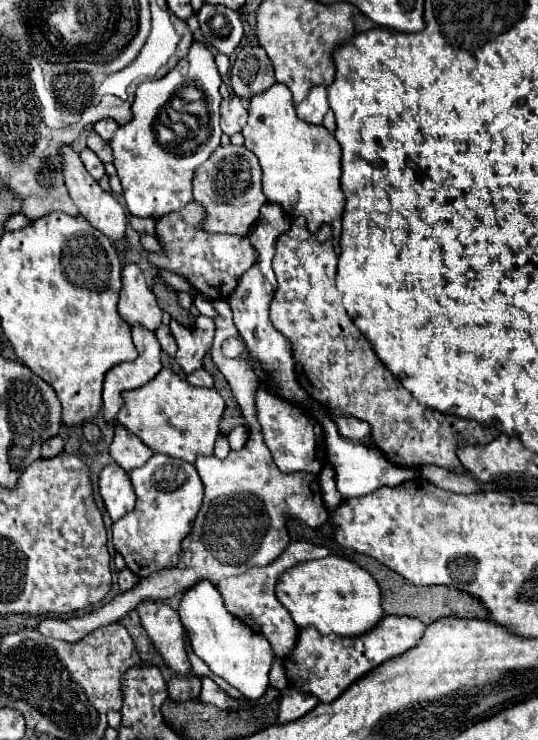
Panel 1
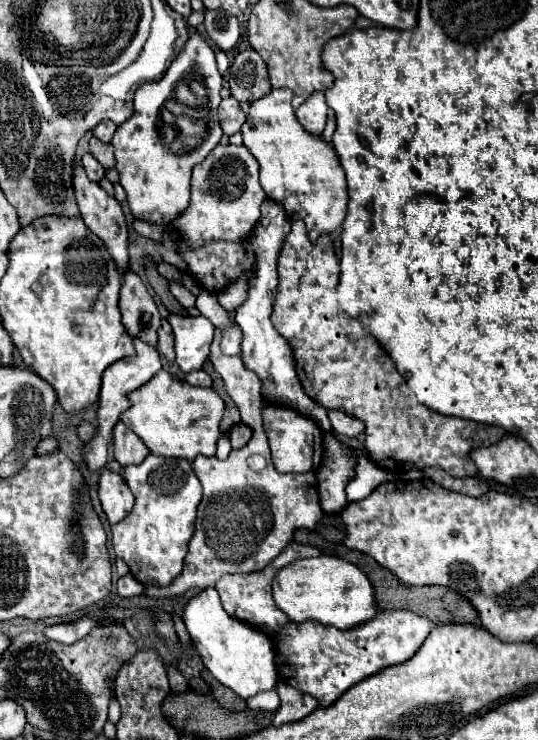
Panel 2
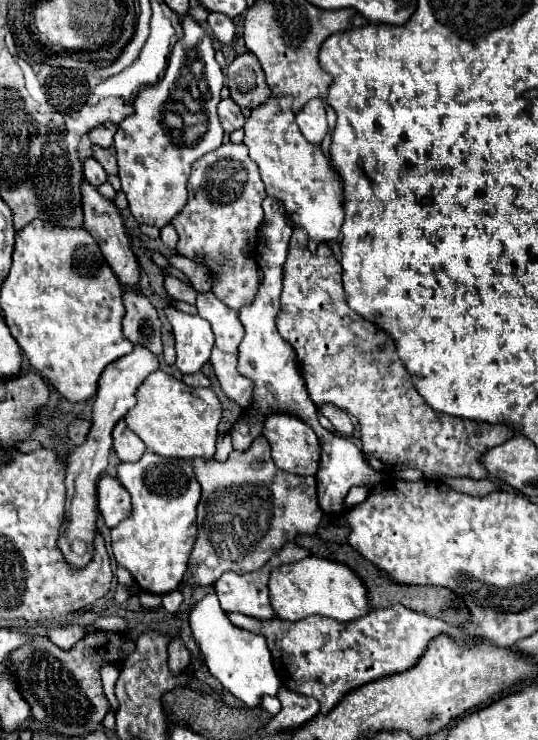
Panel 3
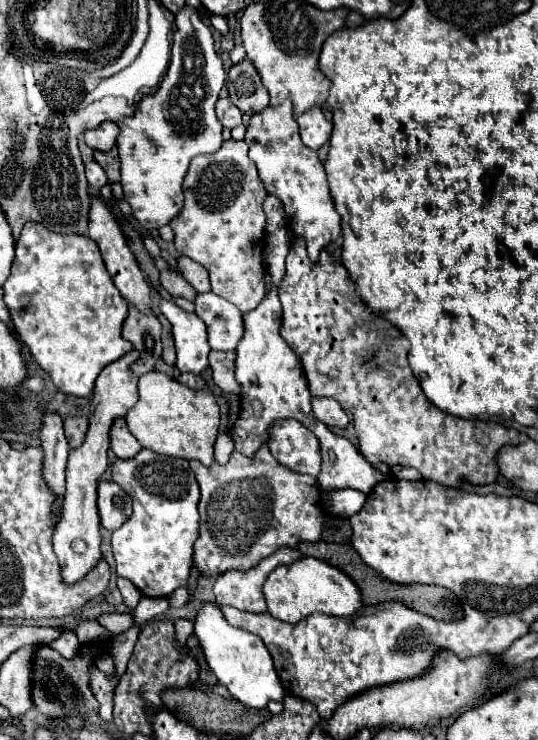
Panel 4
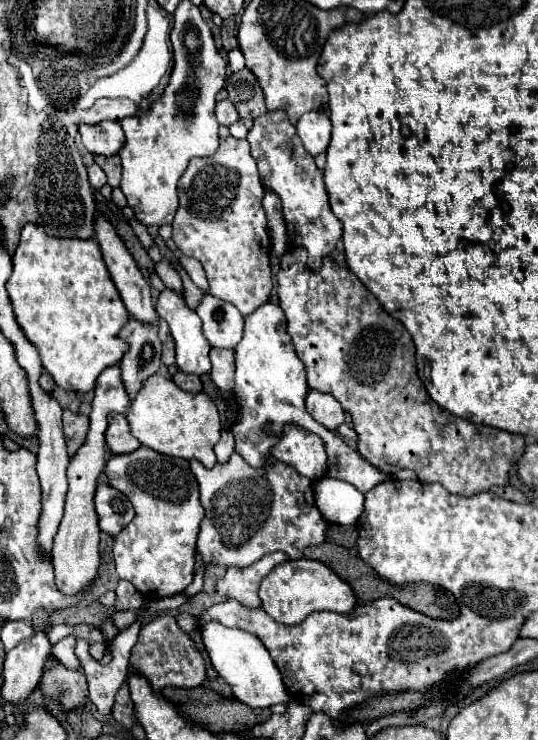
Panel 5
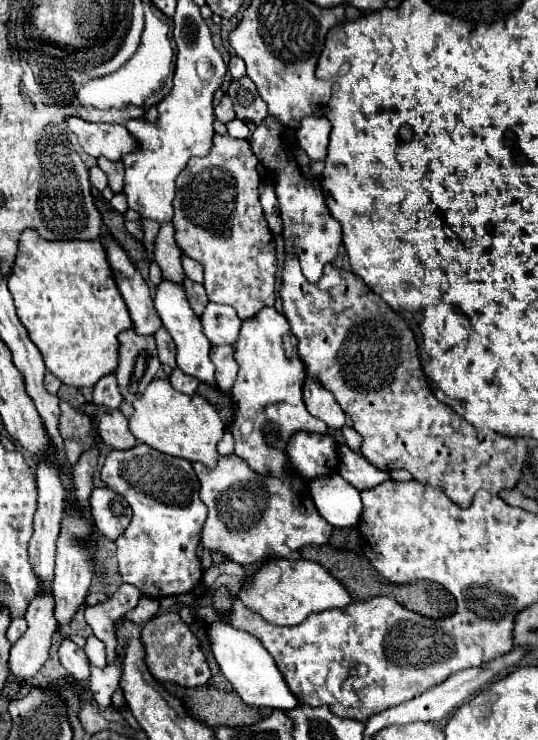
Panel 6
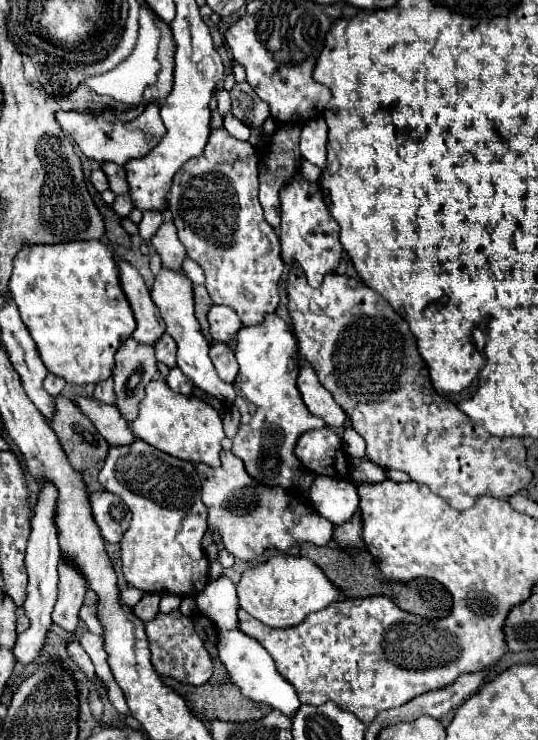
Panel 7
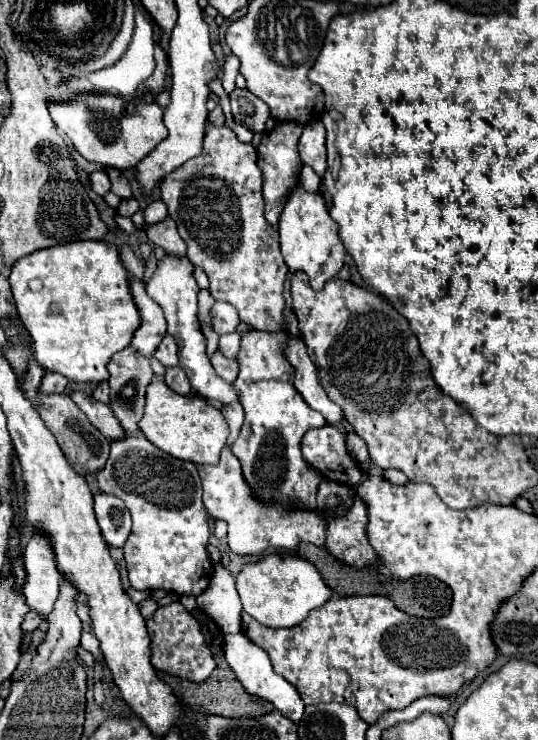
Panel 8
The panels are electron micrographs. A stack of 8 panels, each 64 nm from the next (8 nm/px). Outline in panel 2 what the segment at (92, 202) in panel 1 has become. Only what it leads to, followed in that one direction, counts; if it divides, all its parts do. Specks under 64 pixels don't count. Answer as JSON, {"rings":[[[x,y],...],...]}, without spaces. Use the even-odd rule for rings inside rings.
{"rings":[[[76,164],[74,168],[74,192],[76,192],[76,202],[82,214],[84,224],[92,230],[92,234],[96,234],[104,246],[108,248],[112,260],[116,262],[120,272],[130,272],[130,254],[128,254],[128,228],[126,228],[126,218],[124,212],[120,208],[120,204],[116,202],[116,198],[108,196],[100,184],[92,184],[92,180],[88,180],[84,168],[80,164]]]}

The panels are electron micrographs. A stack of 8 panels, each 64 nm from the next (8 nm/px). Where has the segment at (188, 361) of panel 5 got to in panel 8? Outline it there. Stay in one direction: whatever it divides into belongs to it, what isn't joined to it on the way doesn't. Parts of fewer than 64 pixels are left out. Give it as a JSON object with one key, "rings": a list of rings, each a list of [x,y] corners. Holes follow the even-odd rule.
{"rings":[[[166,254],[160,262],[156,272],[152,274],[152,278],[146,282],[146,292],[148,296],[160,304],[160,308],[164,310],[164,318],[168,324],[168,334],[172,334],[176,338],[178,350],[180,350],[180,366],[186,370],[188,380],[192,384],[192,388],[206,396],[208,400],[216,400],[220,404],[228,404],[236,398],[236,392],[232,388],[232,384],[224,382],[212,368],[208,356],[206,356],[206,340],[204,334],[200,332],[200,324],[196,318],[196,296],[198,296],[198,284],[194,280],[194,266],[188,258],[180,258],[180,256],[172,256]]]}

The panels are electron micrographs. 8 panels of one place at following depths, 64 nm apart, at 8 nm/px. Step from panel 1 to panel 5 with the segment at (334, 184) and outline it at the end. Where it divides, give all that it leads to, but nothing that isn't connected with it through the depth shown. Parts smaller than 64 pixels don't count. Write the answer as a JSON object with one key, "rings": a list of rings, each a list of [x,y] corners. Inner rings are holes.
{"rings":[[[284,110],[268,112],[256,118],[254,128],[248,132],[246,140],[250,142],[252,158],[258,162],[262,184],[280,196],[288,240],[306,248],[306,264],[312,272],[318,272],[322,266],[322,258],[332,254],[336,242],[342,238],[342,222],[330,210],[322,172],[316,168],[314,156],[310,156],[300,144],[296,128],[288,122]]]}

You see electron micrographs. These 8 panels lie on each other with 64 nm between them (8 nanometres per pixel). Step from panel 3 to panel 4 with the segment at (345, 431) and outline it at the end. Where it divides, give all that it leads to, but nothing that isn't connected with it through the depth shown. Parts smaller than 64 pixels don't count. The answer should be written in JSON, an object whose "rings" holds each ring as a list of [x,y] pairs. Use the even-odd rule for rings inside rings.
{"rings":[[[312,398],[312,412],[316,418],[320,418],[330,428],[346,428],[348,416],[342,410],[342,406],[332,398]]]}

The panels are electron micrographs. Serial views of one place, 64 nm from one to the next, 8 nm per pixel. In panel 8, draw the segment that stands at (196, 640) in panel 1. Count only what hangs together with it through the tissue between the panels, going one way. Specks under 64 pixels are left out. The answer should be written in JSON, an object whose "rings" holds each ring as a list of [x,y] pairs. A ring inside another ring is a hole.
{"rings":[[[240,632],[240,634],[230,634],[230,636],[226,636],[226,640],[224,640],[224,656],[226,656],[230,668],[236,672],[236,678],[242,682],[242,686],[244,686],[252,696],[258,696],[258,698],[264,698],[264,700],[272,702],[274,708],[276,708],[282,716],[286,716],[286,718],[290,718],[290,720],[294,720],[294,722],[298,722],[298,720],[302,718],[302,714],[304,714],[304,702],[302,702],[302,698],[298,696],[296,688],[294,688],[288,680],[280,678],[280,676],[272,670],[272,664],[270,664],[268,654],[266,654],[262,648],[258,648],[254,642],[250,642],[242,632]]]}

